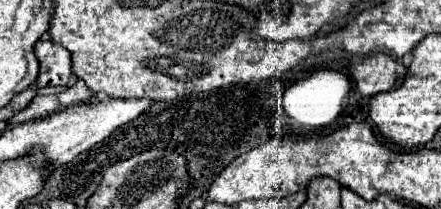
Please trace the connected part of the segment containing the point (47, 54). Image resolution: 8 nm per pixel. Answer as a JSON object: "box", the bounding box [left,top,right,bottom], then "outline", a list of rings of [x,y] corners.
{"box":[34,40,72,86],"outline":[[[38,40],[34,44],[34,54],[40,62],[40,74],[36,86],[66,86],[72,76],[72,60],[70,52],[52,42],[52,40]]]}

